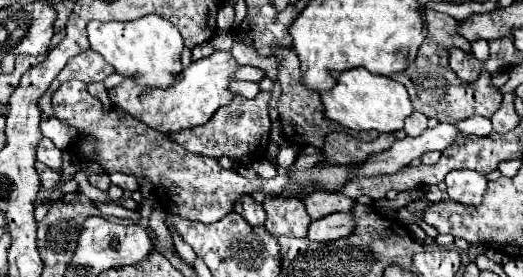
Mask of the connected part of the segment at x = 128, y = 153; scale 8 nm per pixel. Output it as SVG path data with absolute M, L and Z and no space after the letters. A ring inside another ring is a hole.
M71 80L61 84L61 88L53 94L53 110L57 118L77 126L81 138L77 142L79 158L99 162L107 172L125 172L133 176L143 176L157 188L157 198L165 210L175 212L187 220L199 222L217 222L225 214L233 212L235 202L241 196L263 190L265 194L279 194L289 188L291 178L287 172L279 172L275 178L253 178L247 180L235 170L223 170L217 158L195 156L193 152L181 148L179 144L165 140L161 132L153 132L141 120L133 120L133 116L119 118L115 112L105 116L101 112L101 102L87 92L87 86L79 80Z

